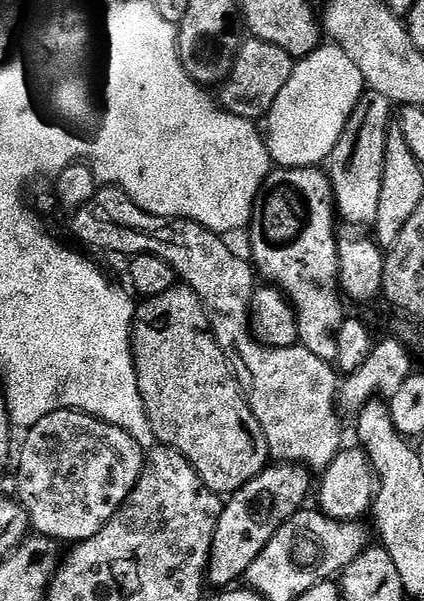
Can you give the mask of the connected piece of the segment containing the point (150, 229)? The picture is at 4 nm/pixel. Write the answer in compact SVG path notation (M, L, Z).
M110 186L100 187L88 204L74 209L72 216L75 217L71 220L71 232L77 239L84 240L95 248L104 248L107 252L120 252L124 258L159 256L169 262L176 277L195 291L197 298L201 298L211 323L211 333L217 338L217 346L221 346L225 358L235 371L239 391L247 399L248 406L265 434L267 451L272 461L294 462L307 470L322 470L331 465L344 443L343 432L339 429L340 413L337 411L340 381L335 380L336 369L328 361L317 358L317 354L307 348L269 348L251 335L251 293L257 284L257 273L246 259L243 261L223 241L226 239L220 233L211 232L192 220L170 220L168 216L149 214L138 208L120 188Z

